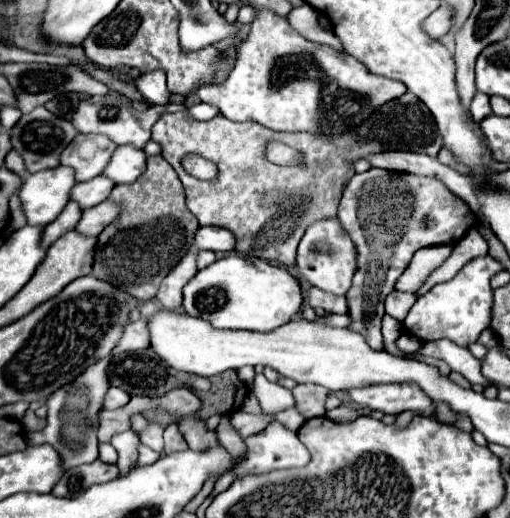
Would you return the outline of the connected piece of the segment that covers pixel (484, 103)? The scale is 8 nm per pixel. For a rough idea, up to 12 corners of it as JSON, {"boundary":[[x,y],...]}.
{"boundary":[[475,95],[471,103],[471,115],[479,123],[491,115],[489,97]]}

